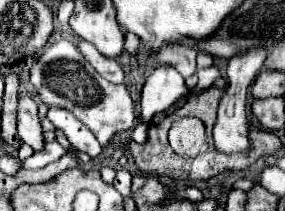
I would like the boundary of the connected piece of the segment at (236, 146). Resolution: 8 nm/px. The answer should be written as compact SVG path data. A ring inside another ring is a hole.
M247 50L247 54L235 54L235 58L229 58L227 64L227 88L225 96L219 104L217 110L217 124L213 128L213 140L215 148L225 152L225 154L235 154L235 152L245 152L249 148L249 138L247 138L247 114L245 114L245 104L247 104L247 88L253 82L253 78L259 74L263 60L267 58L269 50Z

